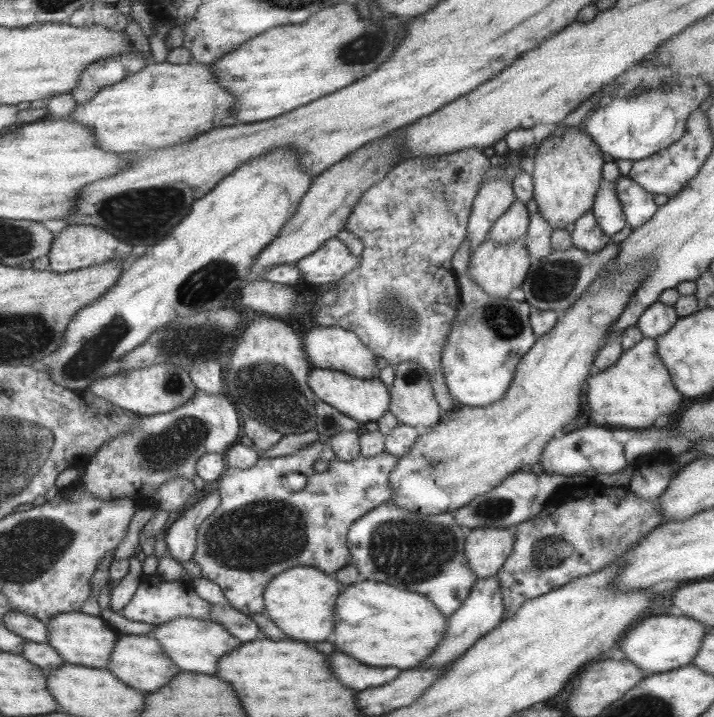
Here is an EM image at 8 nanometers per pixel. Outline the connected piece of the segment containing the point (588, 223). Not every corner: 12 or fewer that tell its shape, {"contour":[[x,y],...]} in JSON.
{"contour":[[590,210],[575,222],[574,247],[595,253],[613,242]]}

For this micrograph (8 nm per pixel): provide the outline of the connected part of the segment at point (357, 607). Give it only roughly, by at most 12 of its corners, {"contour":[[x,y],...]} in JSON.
{"contour":[[359,580],[340,595],[338,648],[414,669],[452,627],[431,597]]}

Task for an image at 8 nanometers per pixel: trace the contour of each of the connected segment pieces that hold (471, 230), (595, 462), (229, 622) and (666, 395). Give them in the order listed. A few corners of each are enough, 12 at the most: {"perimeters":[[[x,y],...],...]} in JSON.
{"perimeters":[[[504,175],[484,178],[474,200],[466,242],[476,250],[514,203]],[[610,430],[554,436],[537,463],[546,473],[618,474],[629,465]],[[212,604],[212,617],[240,640],[262,637],[252,616],[232,604]],[[644,337],[588,377],[608,424],[676,417],[682,394]]]}

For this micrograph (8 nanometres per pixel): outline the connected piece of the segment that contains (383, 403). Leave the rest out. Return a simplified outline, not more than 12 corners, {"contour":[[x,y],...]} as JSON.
{"contour":[[316,367],[319,399],[363,424],[391,412],[380,377]]}

